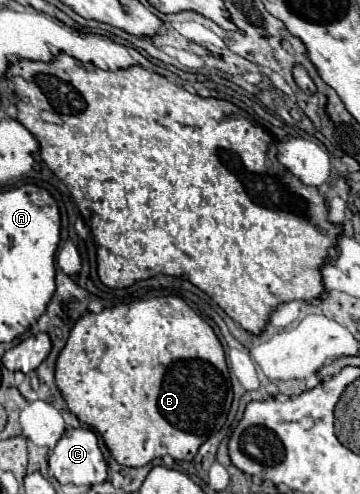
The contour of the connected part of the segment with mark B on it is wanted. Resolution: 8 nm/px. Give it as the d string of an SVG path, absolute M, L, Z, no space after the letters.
M159 296L159 298L147 298L147 300L137 300L137 302L129 302L129 304L119 304L119 306L111 306L105 308L101 314L93 314L87 312L85 316L81 316L75 326L69 332L67 344L65 348L59 352L57 356L57 364L55 364L55 384L61 392L61 396L65 398L69 410L79 418L79 422L95 428L105 446L109 448L111 456L121 464L121 466L145 466L155 458L161 458L165 454L173 456L175 460L193 460L199 446L215 432L221 430L221 426L225 424L227 418L227 410L231 406L233 400L233 392L231 392L231 380L229 380L229 370L225 364L225 354L223 354L223 346L219 342L219 338L215 336L213 328L199 316L195 314L195 310L181 300L179 296Z

